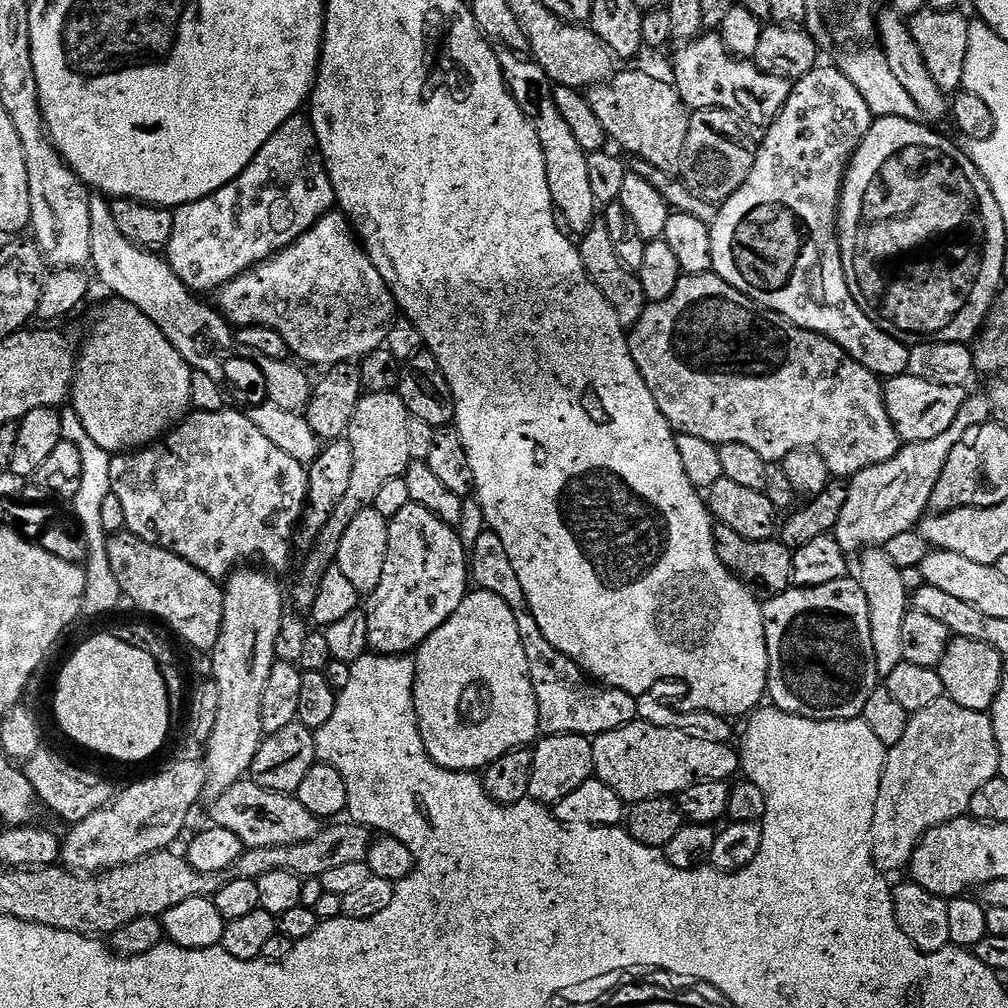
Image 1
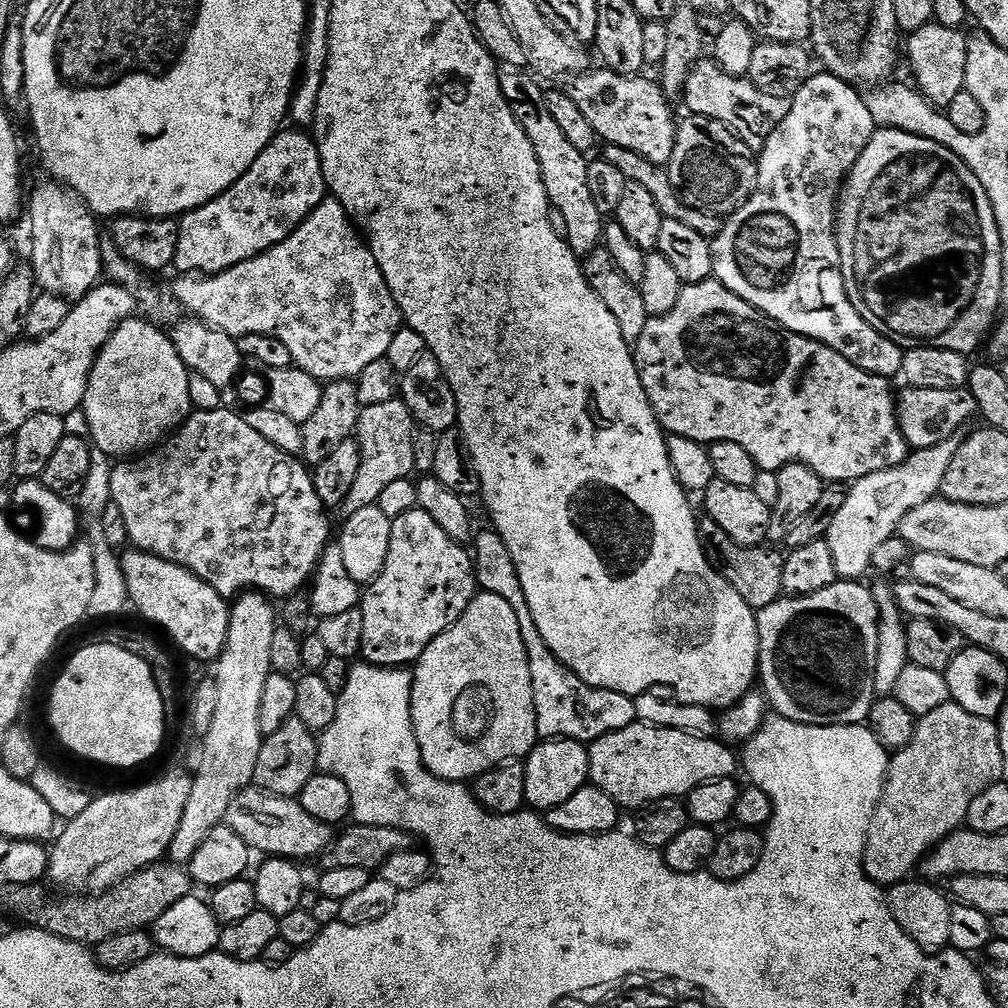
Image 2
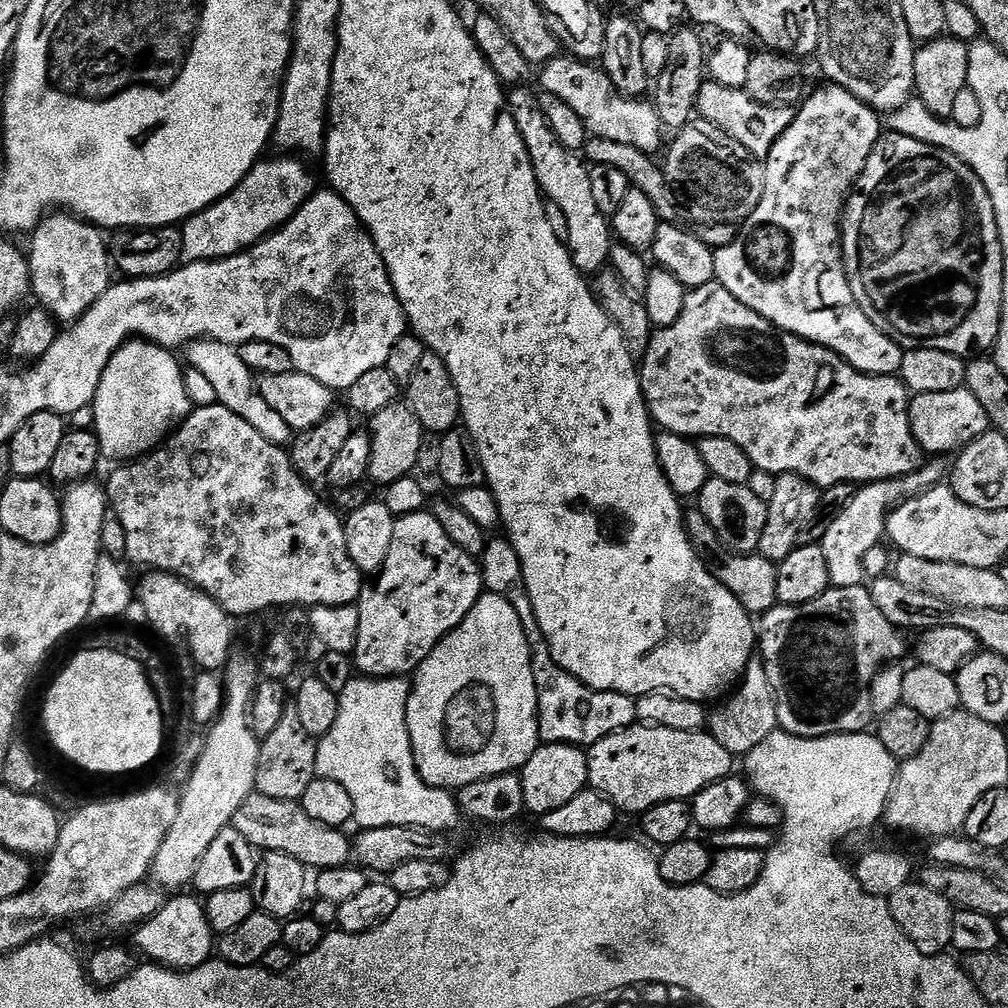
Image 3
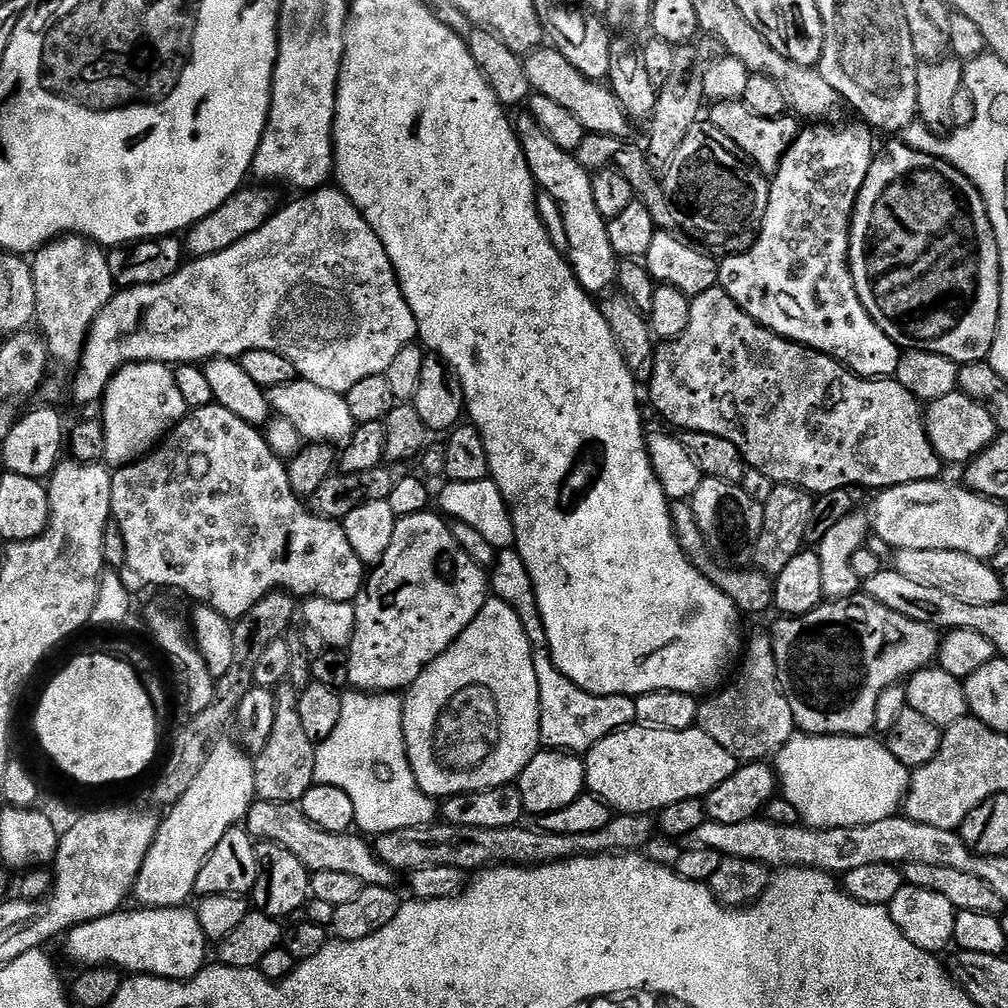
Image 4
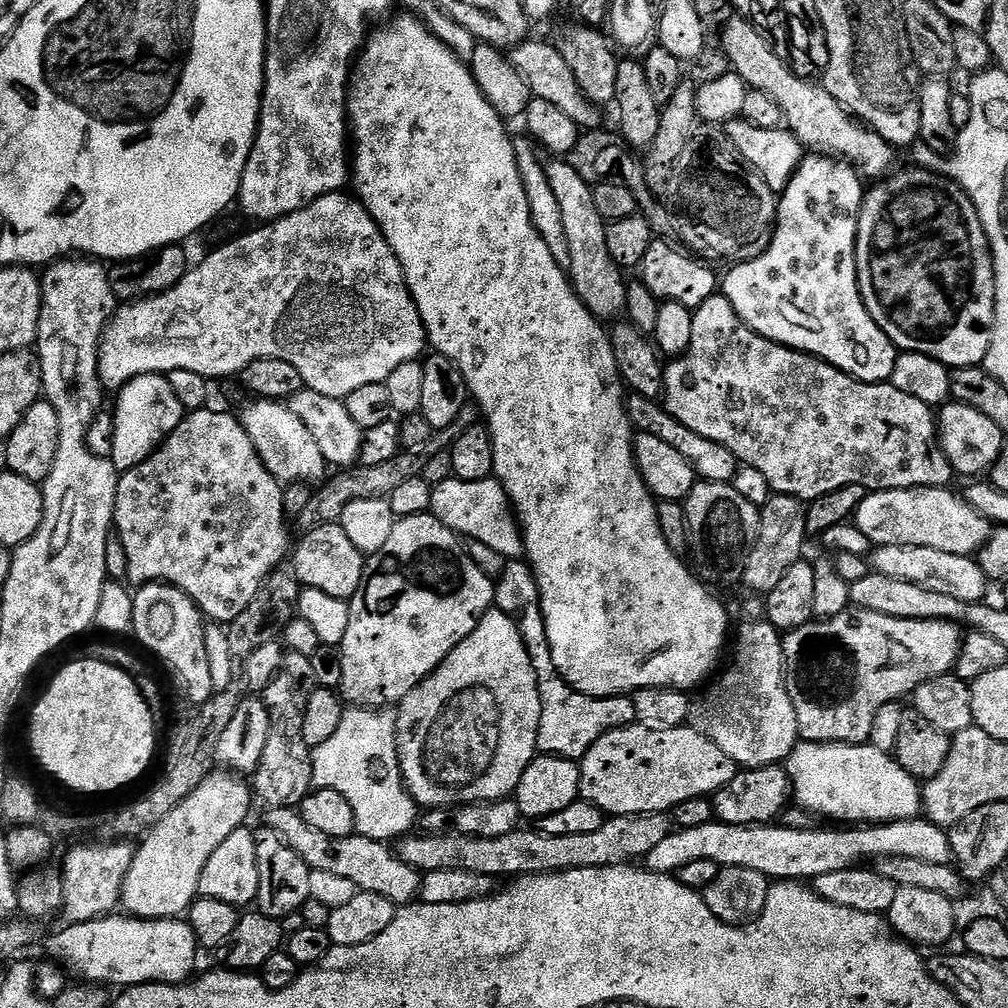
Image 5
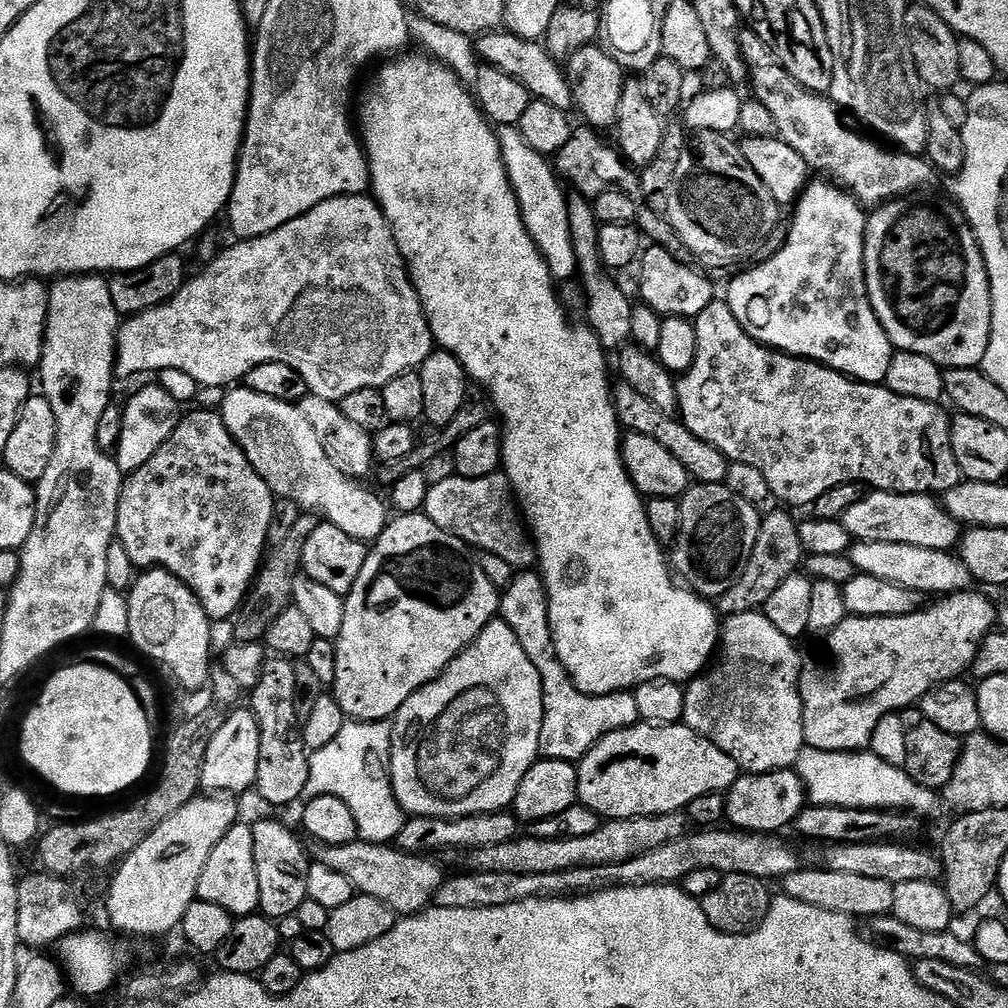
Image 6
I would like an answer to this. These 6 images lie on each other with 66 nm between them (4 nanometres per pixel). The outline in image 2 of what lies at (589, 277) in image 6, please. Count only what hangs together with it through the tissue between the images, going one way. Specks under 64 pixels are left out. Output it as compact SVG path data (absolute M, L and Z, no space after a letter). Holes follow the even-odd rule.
M505 64L499 65L498 71L502 94L512 106L512 112L518 118L522 130L526 130L534 146L534 154L538 154L538 166L542 170L548 203L562 211L566 218L568 231L565 240L572 247L573 254L581 258L588 256L593 248L601 247L606 223L598 206L594 206L590 182L586 182L589 161L585 153L576 149L566 138L566 133L558 127L558 122L554 122L548 109L545 85L531 71Z

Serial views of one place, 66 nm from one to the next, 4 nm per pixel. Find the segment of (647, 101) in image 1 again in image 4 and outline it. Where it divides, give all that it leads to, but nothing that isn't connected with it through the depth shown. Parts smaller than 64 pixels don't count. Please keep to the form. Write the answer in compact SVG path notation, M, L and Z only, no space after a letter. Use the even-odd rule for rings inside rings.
M541 46L528 53L524 60L526 78L530 78L530 86L535 94L546 94L546 98L559 102L565 110L570 110L578 122L582 122L585 133L606 134L621 138L631 137L633 121L622 110L618 98L612 93L607 83L586 78L586 74L578 74L566 58L556 48Z

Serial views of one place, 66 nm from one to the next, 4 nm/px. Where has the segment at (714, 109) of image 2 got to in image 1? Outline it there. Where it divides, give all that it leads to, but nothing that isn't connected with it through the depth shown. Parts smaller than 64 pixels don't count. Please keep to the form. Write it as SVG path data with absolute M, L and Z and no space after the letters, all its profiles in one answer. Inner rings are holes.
M701 34L680 46L672 60L672 76L676 92L689 110L721 108L759 130L775 120L786 99L777 77L763 72L751 59L737 56L716 34Z

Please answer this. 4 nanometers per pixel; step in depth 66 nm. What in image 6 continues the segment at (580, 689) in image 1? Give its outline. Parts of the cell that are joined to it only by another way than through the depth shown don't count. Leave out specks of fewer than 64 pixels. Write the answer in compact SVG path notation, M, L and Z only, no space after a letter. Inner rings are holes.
M520 570L513 575L510 586L503 589L498 616L506 622L506 626L510 626L510 630L514 630L514 634L518 634L518 642L522 642L526 658L534 662L534 670L538 670L538 678L542 678L544 717L540 754L543 759L579 762L606 734L641 723L638 702L631 691L591 696L582 694L582 690L574 686L556 653L550 630L548 595L539 571Z

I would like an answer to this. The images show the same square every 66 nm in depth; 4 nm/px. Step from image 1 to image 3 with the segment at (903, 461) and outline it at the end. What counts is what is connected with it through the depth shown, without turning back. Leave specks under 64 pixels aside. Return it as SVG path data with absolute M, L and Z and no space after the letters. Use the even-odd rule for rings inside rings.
M925 463L916 472L911 472L909 476L897 480L879 480L873 484L857 487L854 498L850 498L850 506L846 506L846 510L842 510L828 523L828 528L824 531L824 539L819 543L826 554L831 587L859 588L865 583L862 558L866 558L866 553L885 539L888 513L902 501L917 496L920 492L926 492L929 488L937 487L943 481L940 480L943 476L945 479L946 468L940 465L943 463L932 463L936 464Z

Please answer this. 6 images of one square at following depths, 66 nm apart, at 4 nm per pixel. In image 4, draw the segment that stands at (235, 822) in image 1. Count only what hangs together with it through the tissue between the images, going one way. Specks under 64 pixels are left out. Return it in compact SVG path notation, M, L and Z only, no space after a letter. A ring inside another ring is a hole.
M257 799L248 811L246 827L253 840L265 844L280 844L286 850L290 850L290 854L294 854L298 862L305 864L309 873L335 870L338 874L351 874L370 888L374 886L390 888L397 883L395 880L398 880L398 873L390 866L386 866L382 858L378 858L375 847L369 841L367 844L364 841L367 839L363 835L352 830L347 832L322 830L314 826L296 804L279 804Z

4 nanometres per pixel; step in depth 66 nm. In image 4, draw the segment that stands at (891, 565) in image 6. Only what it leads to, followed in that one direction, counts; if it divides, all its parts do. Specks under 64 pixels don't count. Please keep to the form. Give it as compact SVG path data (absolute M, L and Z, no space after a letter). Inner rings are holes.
M899 550L894 556L894 568L913 582L934 586L934 590L942 590L970 606L990 606L1005 599L1001 573L991 563L970 558L970 554L958 554L954 550Z

